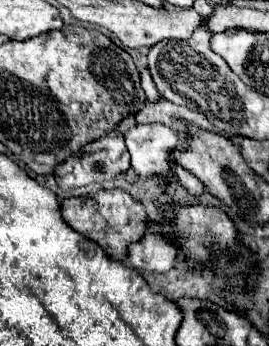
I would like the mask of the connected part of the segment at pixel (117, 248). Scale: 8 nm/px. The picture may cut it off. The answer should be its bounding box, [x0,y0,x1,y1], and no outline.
[61,190,147,260]

